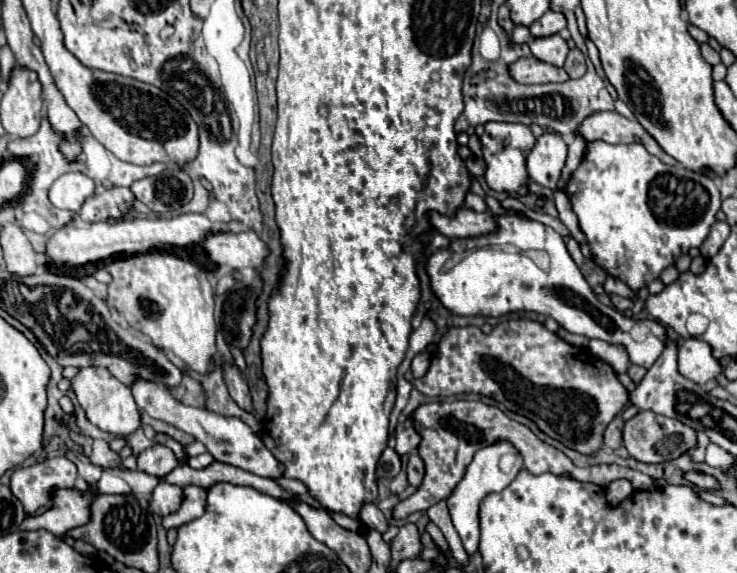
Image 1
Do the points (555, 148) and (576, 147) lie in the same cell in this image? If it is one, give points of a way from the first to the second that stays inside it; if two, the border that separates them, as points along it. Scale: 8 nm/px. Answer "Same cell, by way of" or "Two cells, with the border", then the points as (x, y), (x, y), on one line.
Two cells, with the border (556, 192), (556, 184), (560, 179), (561, 171), (563, 170), (563, 167), (565, 166), (568, 157), (569, 143)

